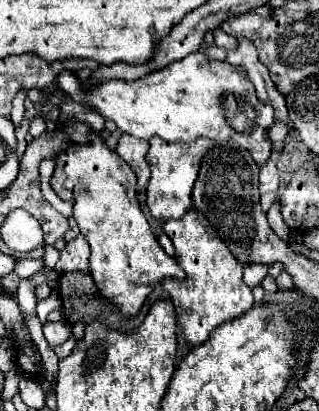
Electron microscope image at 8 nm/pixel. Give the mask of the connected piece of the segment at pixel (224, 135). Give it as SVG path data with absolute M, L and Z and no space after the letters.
M201 50L163 70L151 72L143 80L107 80L87 90L73 72L61 72L57 84L73 100L95 108L105 120L113 120L121 132L135 138L149 140L151 136L159 136L167 142L193 142L197 138L211 138L215 142L237 140L237 144L251 152L259 166L271 156L269 128L275 124L273 108L259 102L245 68L209 60Z

